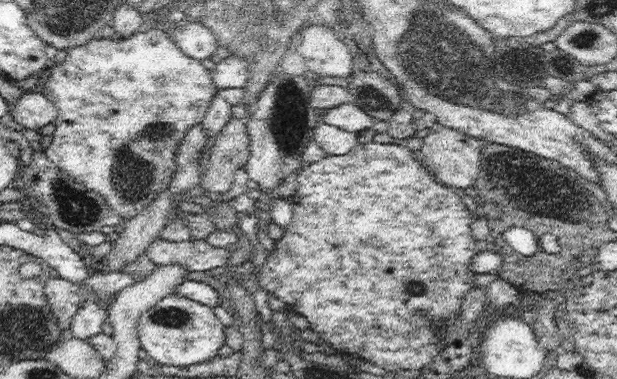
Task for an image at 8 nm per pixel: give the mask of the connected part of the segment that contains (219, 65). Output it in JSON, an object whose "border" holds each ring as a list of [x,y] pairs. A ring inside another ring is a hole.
{"border":[[[232,52],[222,59],[216,59],[216,67],[211,70],[214,84],[222,91],[227,88],[244,88],[249,78],[249,63],[244,57]]]}

